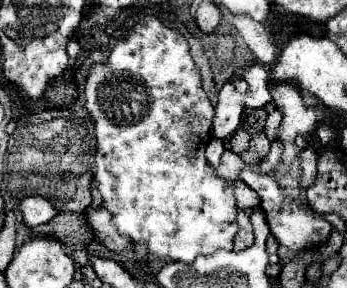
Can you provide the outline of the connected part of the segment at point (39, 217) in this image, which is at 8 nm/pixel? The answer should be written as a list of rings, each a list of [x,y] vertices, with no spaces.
[[[26,196],[26,198],[22,198],[20,200],[20,212],[22,212],[24,224],[28,228],[36,228],[40,224],[46,224],[58,214],[58,210],[42,196]]]

